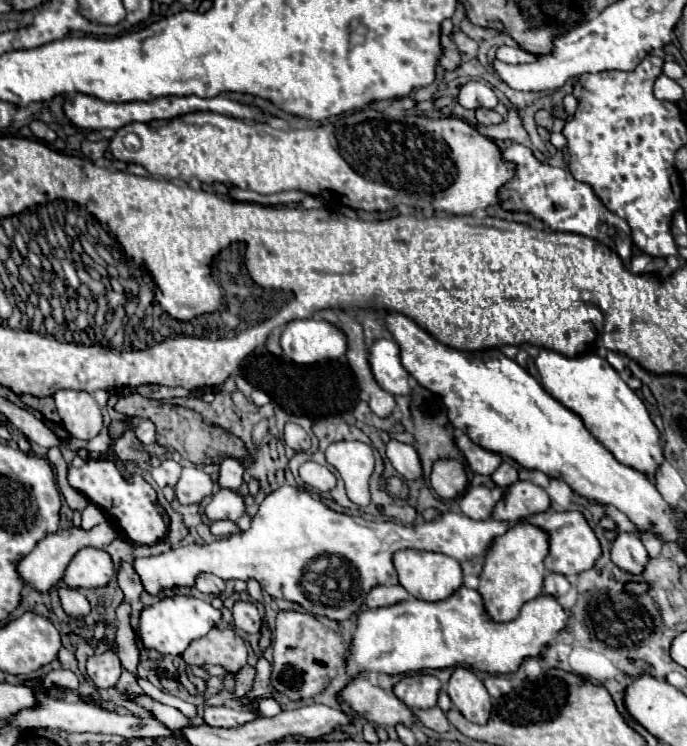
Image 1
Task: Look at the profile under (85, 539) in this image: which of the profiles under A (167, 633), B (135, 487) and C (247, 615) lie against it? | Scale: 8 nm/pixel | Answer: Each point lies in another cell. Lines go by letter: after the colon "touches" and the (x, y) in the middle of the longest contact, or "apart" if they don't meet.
A: apart
B: touches (114, 526)
C: apart

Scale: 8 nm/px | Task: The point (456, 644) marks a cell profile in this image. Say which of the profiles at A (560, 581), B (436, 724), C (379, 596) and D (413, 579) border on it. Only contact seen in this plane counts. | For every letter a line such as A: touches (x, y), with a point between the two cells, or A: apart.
A: touches (550, 595)
B: apart
C: touches (389, 605)
D: touches (435, 601)

